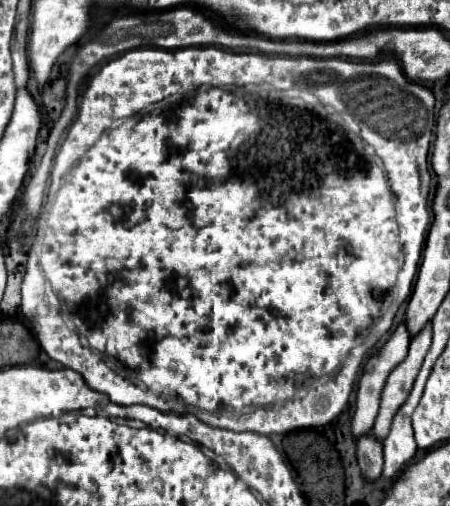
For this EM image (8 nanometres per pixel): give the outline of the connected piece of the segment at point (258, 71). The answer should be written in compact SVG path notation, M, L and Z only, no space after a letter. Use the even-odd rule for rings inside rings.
M194 45L188 48L180 48L180 50L160 50L160 48L128 50L122 56L118 56L116 60L106 62L88 81L88 86L86 86L86 90L82 94L82 102L78 106L78 116L72 122L72 126L70 126L70 130L66 134L66 140L62 142L62 146L60 146L56 154L54 170L50 174L45 206L42 207L41 213L31 231L34 241L28 254L26 274L24 274L24 280L22 280L22 316L30 322L34 334L36 334L40 346L42 346L42 350L52 360L64 364L66 368L76 370L92 390L106 394L114 404L124 404L124 406L128 406L128 404L144 404L144 406L156 408L160 412L196 414L196 416L200 416L202 422L206 422L210 426L216 426L216 428L228 428L228 430L234 430L234 432L258 432L258 434L264 434L264 436L284 434L284 432L290 432L290 430L296 430L296 428L324 426L324 424L328 424L332 418L336 418L344 410L344 406L348 402L348 396L352 392L356 374L360 370L360 364L364 364L366 358L374 352L377 342L391 328L399 306L408 299L410 292L412 292L412 280L416 276L418 262L420 262L425 239L428 236L428 228L430 228L430 222L432 222L432 210L430 210L430 204L428 204L430 186L432 186L432 176L428 172L428 156L433 138L434 94L432 94L430 88L426 88L422 84L416 84L416 82L410 82L402 74L400 64L396 62L396 58L390 52L384 52L382 58L378 58L374 62L350 62L350 60L342 60L342 58L334 56L318 58L318 56L260 54L260 52L244 50L244 48L242 50L230 50L214 45ZM258 184L280 184L280 194L278 192L260 194Z

